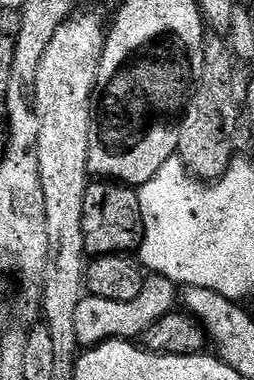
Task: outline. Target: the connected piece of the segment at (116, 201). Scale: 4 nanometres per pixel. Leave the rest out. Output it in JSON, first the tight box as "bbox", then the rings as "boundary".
{"bbox":[82,181,146,256],"boundary":[[[117,181],[91,182],[86,188],[86,205],[82,211],[84,243],[87,256],[120,255],[137,252],[146,232],[142,206],[135,188]]]}

